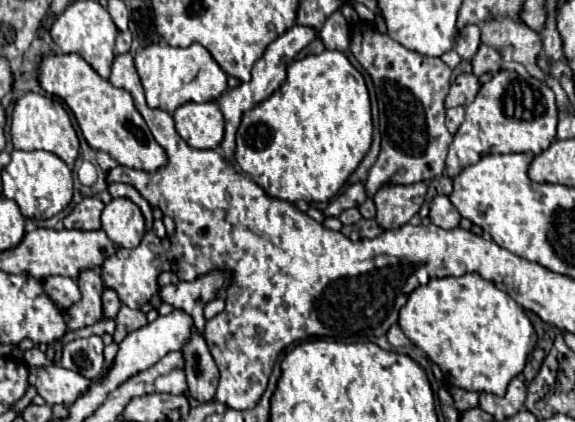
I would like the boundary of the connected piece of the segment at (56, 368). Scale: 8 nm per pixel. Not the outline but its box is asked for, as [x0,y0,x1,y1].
[29,364,91,406]

